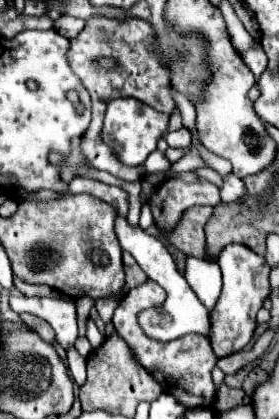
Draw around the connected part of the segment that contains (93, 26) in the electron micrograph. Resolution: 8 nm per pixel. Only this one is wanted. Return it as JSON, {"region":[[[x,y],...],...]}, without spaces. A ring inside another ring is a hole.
{"region":[[[91,18],[91,20],[87,20],[87,26],[79,34],[79,38],[71,40],[71,46],[67,52],[67,60],[69,60],[71,70],[79,76],[79,80],[83,82],[87,92],[91,94],[91,102],[93,102],[93,118],[91,118],[87,132],[81,136],[81,144],[79,144],[81,154],[87,158],[87,162],[93,168],[105,170],[105,172],[129,182],[141,180],[145,170],[141,166],[137,166],[137,168],[123,166],[113,156],[113,150],[109,146],[105,146],[103,142],[99,142],[99,130],[103,126],[105,108],[113,98],[133,96],[155,110],[161,110],[167,114],[173,112],[175,102],[167,90],[169,72],[159,64],[157,56],[153,54],[151,34],[153,34],[151,26],[139,18],[131,18],[127,22],[117,22],[117,20],[107,20],[107,18]],[[97,56],[111,56],[119,62],[119,66],[115,68],[115,72],[101,72],[93,66],[93,58],[97,58]]]}

